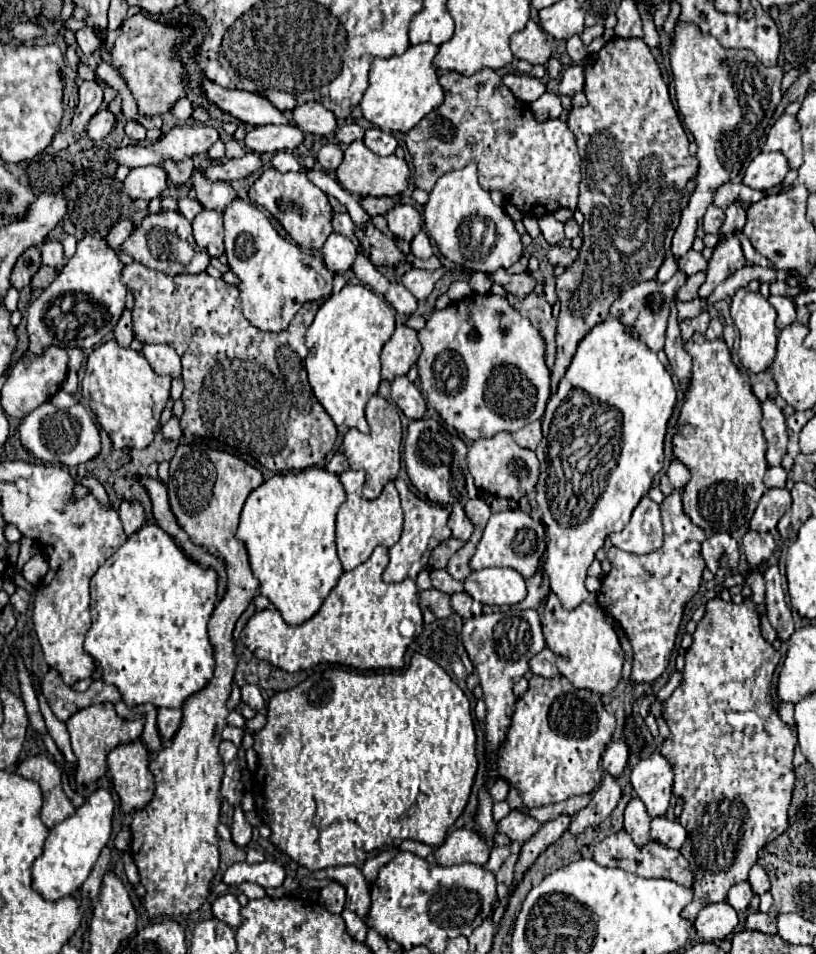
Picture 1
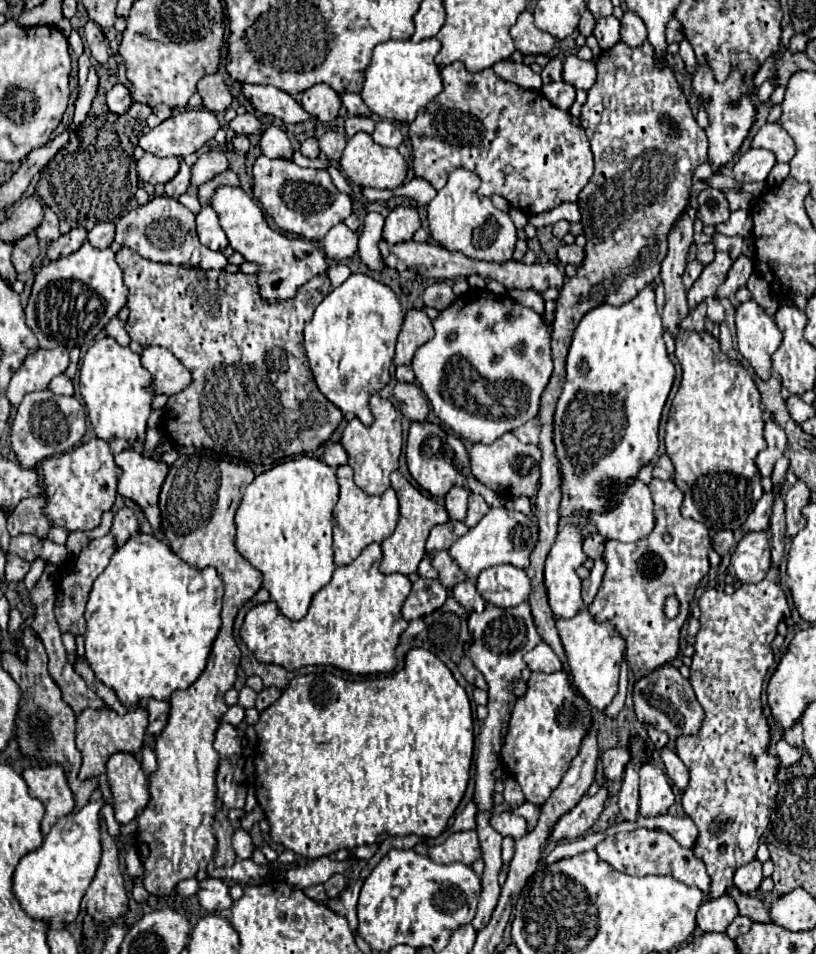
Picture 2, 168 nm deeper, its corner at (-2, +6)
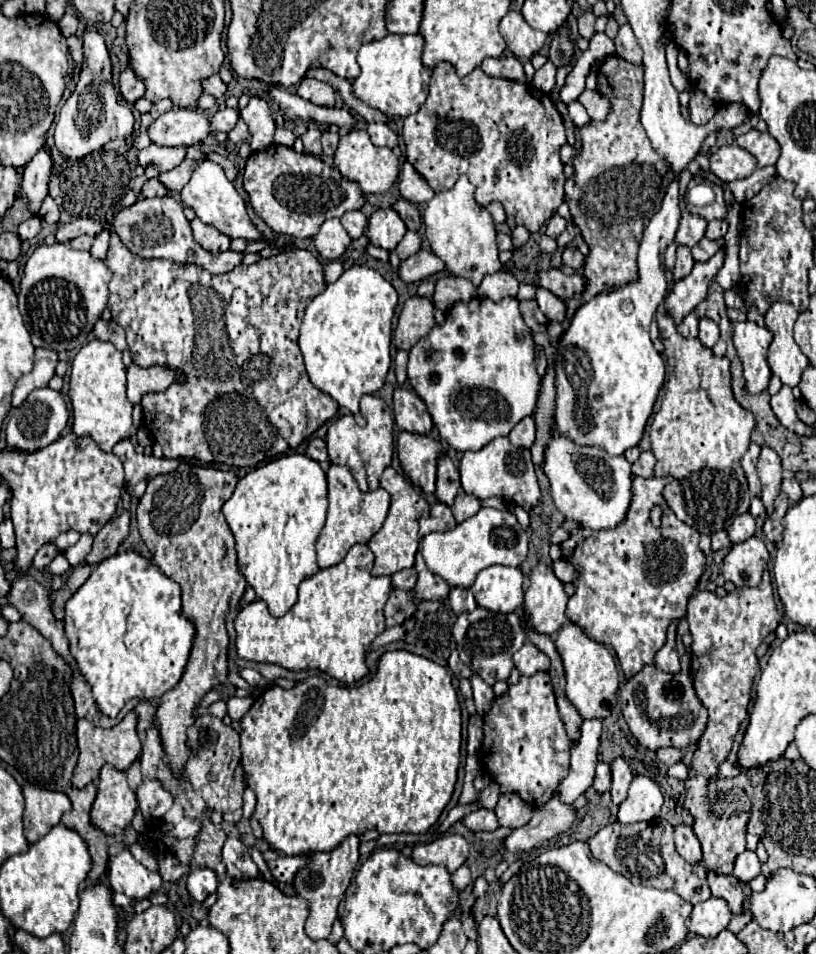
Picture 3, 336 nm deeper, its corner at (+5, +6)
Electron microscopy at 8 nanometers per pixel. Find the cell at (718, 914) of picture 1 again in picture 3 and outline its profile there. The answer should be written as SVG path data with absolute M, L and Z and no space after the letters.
M711 896L709 900L693 906L693 912L689 918L689 932L703 938L715 938L721 930L727 928L731 916L733 914L725 904L725 900Z

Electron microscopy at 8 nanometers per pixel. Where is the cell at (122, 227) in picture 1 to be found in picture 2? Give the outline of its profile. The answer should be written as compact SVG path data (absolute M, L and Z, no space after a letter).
M96 224L90 232L88 232L88 240L92 246L96 248L108 248L114 240L114 224Z

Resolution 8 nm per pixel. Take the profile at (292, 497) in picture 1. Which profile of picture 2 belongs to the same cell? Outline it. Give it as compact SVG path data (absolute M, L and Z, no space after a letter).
M300 456L256 476L246 488L236 512L236 548L262 572L262 586L270 592L270 598L278 604L280 612L290 620L302 620L306 616L314 594L332 580L332 572L336 570L332 548L332 510L338 500L338 490L334 468L314 456Z

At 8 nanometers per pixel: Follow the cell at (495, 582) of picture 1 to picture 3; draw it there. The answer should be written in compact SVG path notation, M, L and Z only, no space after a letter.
M489 566L477 574L471 592L485 610L515 612L523 604L523 574L519 568Z

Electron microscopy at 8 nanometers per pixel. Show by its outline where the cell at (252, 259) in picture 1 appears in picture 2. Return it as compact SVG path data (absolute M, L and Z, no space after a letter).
M220 186L212 196L212 208L220 216L220 224L228 236L230 246L240 252L246 262L258 264L258 292L264 302L278 304L280 300L292 300L300 286L304 286L312 276L328 272L328 262L324 252L310 240L288 238L272 230L262 214L258 202L254 202L242 188Z

